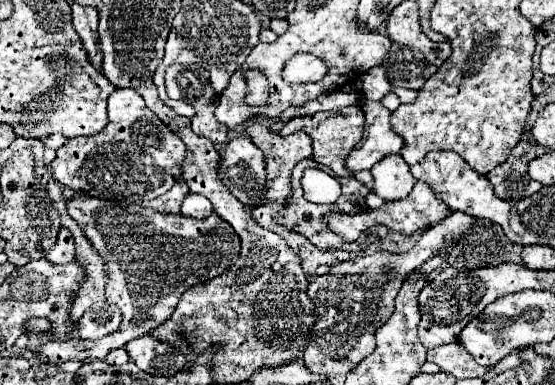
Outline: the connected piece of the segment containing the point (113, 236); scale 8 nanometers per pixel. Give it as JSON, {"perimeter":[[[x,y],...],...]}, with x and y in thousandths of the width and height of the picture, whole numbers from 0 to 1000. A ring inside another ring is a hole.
{"perimeter":[[[133,501],[123,517],[123,558],[144,584],[148,610],[187,673],[195,719],[191,777],[220,803],[220,849],[177,886],[83,886],[72,896],[72,912],[94,948],[123,932],[184,932],[198,906],[223,901],[234,881],[256,875],[310,818],[335,745],[400,714],[425,683],[432,657],[432,616],[393,558],[357,574],[335,558],[285,553],[252,532],[216,532],[213,522],[177,517],[155,501]]]}

